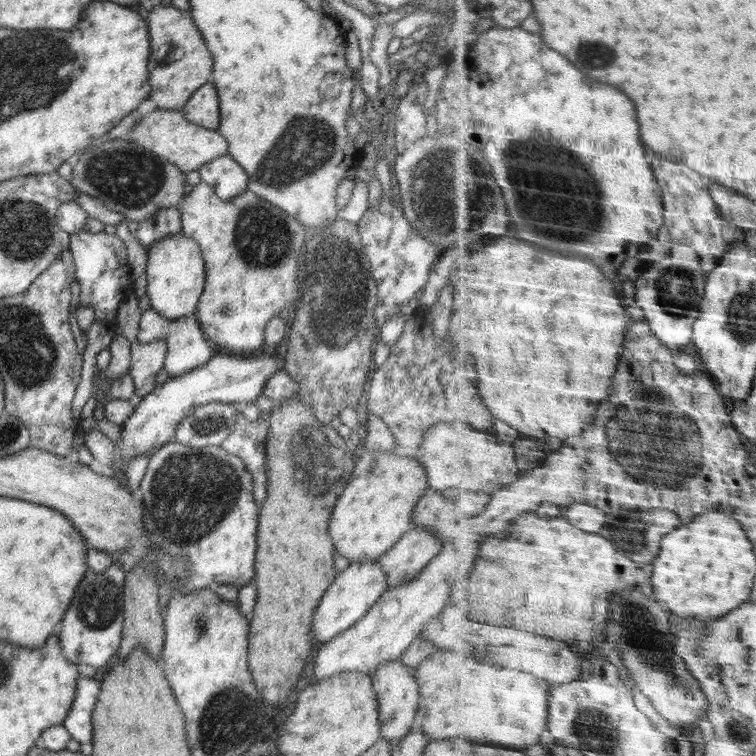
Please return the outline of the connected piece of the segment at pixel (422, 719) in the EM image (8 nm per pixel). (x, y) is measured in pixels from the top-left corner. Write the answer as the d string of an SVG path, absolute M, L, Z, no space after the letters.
M450 648L438 649L418 664L415 668L415 677L419 686L420 704L418 711L416 711L416 718L414 719L411 730L414 730L414 732L426 732L432 740L444 740L444 738L454 738L454 736L466 738L466 736L468 736L468 738L478 740L478 742L482 742L482 744L506 744L506 746L532 746L532 744L538 744L540 738L542 738L542 734L548 730L548 722L551 715L549 710L550 707L553 706L553 683L524 670L510 670L510 668L504 668L504 666L486 664L486 662L476 662L476 660L478 660L478 656L474 656L474 654L470 654L470 652L456 652L456 650Z

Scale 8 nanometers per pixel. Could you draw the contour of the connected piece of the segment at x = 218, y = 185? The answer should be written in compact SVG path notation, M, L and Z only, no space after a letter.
M228 154L207 162L197 171L222 200L233 199L247 190L248 175Z

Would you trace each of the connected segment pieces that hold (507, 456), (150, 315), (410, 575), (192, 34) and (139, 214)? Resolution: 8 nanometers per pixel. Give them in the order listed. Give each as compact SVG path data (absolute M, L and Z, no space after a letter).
M436 424L426 432L426 438L417 449L416 460L426 466L428 487L438 492L448 492L448 488L460 488L484 492L489 497L518 481L522 475L515 446L502 442L492 432L482 431L466 424Z
M152 308L144 310L140 316L136 340L142 344L153 340L165 340L167 351L163 368L171 378L185 375L197 366L208 362L217 353L217 348L203 333L196 314L189 314L178 320L168 320Z
M414 525L382 554L378 565L387 576L387 589L412 580L442 550L442 542L429 528Z
M158 5L147 16L150 35L148 69L152 87L149 99L154 101L156 109L180 111L197 88L212 82L212 56L191 14L190 9L180 11L172 6Z
M127 137L102 139L92 142L73 162L69 183L80 192L89 194L105 204L110 210L122 213L131 224L138 224L162 208L178 207L184 196L185 173L171 162L133 143Z

